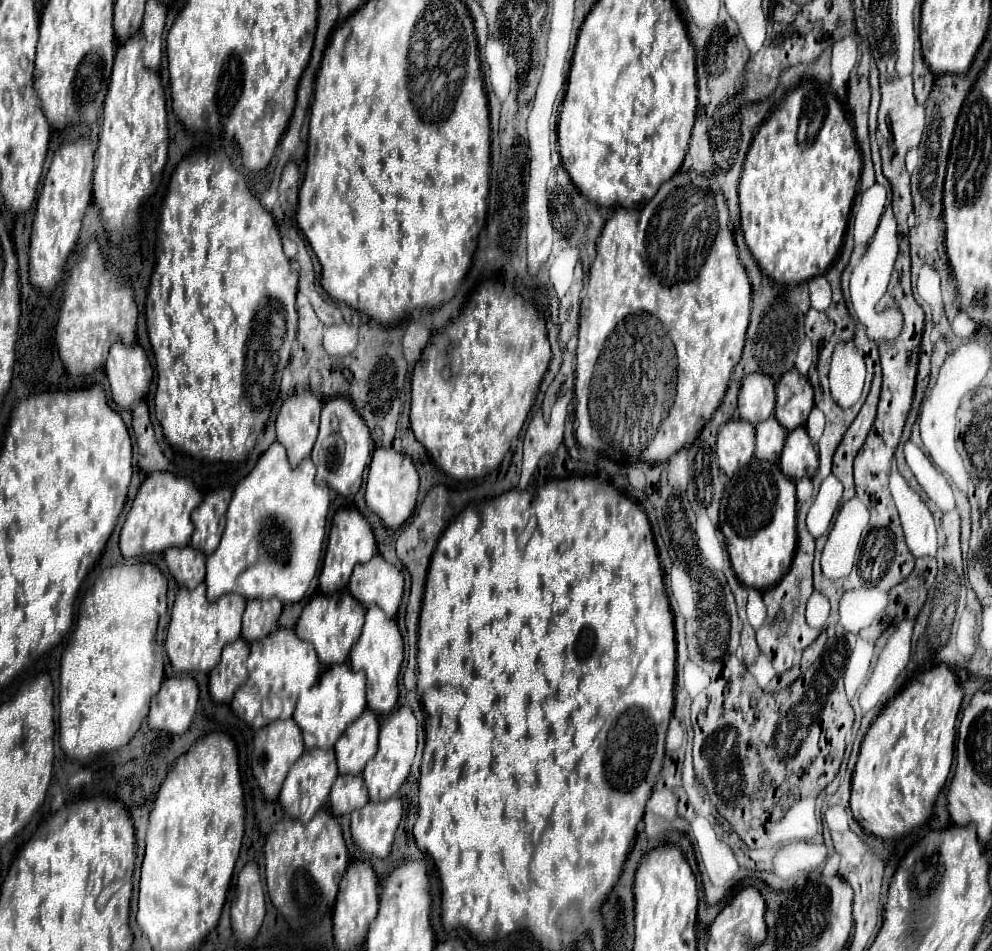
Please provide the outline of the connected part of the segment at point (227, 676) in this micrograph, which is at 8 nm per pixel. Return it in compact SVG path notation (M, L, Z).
M242 637L230 643L222 651L222 659L214 671L210 671L210 695L214 701L230 703L234 691L246 681L246 655L250 653L250 643Z

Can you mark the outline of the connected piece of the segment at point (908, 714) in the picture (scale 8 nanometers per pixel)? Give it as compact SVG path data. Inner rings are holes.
M936 663L928 673L920 673L912 687L904 687L894 699L886 703L880 715L872 721L856 761L852 775L852 799L850 807L860 825L876 837L882 839L900 839L910 833L914 827L926 823L932 813L934 799L944 787L952 759L954 759L954 735L956 735L956 717L962 705L962 685L958 683L952 667Z

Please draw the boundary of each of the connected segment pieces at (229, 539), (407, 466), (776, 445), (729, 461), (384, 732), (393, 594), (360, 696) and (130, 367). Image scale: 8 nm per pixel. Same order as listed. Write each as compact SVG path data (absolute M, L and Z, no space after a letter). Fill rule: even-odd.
M278 441L272 443L232 493L220 545L206 557L206 597L216 601L220 595L240 593L246 599L278 597L282 603L298 603L308 591L322 557L328 507L330 489L326 483L316 481L314 463L304 459L298 467L290 467L286 449ZM270 517L278 519L278 523L288 529L290 541L282 557L270 555L268 559L260 531L266 527Z
M376 447L366 481L366 505L376 513L386 527L400 527L414 511L418 499L418 471L414 461L406 453L398 453L392 447Z
M774 415L756 425L756 457L762 461L778 461L784 441L786 429L774 419Z
M732 419L726 427L720 427L716 437L716 455L720 469L728 477L750 463L754 455L754 425L744 419Z
M398 705L392 713L384 715L384 719L380 723L378 751L376 751L374 759L370 759L370 763L366 763L366 767L362 771L362 777L366 781L366 787L370 791L372 801L384 801L384 799L390 799L392 795L398 793L398 789L402 787L402 783L406 781L406 777L410 773L416 745L418 745L416 717L408 705Z
M376 553L368 563L358 563L354 567L348 589L360 603L374 603L386 617L394 617L404 593L404 577L398 567Z
M342 663L338 667L328 667L320 681L300 695L294 711L294 721L298 723L306 749L314 747L334 747L336 739L344 733L344 729L366 709L366 679L362 671L352 671L350 663Z
M118 339L118 343L110 347L104 371L110 381L112 397L120 407L130 409L148 393L152 367L138 341L126 345Z

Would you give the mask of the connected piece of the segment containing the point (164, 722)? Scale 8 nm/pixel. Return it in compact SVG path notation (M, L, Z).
M192 677L164 679L150 703L148 723L166 733L186 733L198 707L198 683Z

